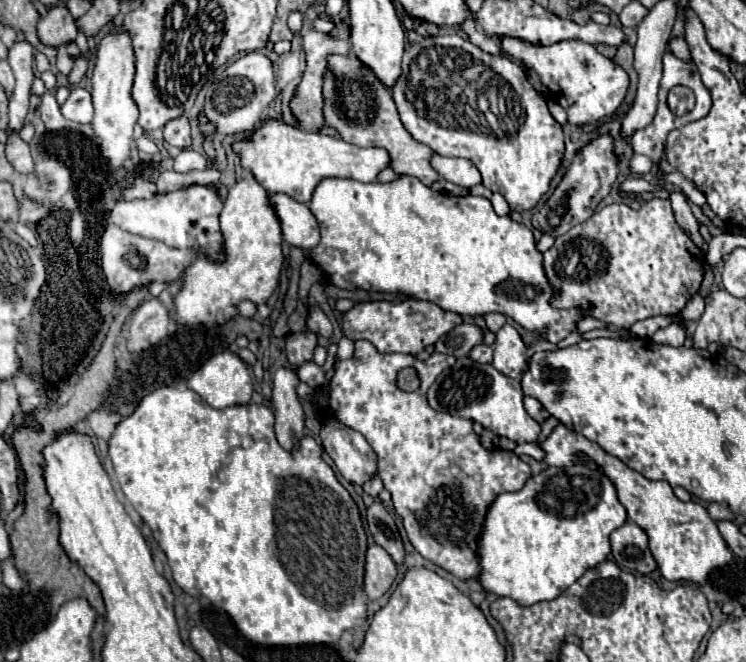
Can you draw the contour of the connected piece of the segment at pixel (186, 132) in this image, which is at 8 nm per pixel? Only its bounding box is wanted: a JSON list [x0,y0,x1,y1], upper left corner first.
[164,116,192,148]

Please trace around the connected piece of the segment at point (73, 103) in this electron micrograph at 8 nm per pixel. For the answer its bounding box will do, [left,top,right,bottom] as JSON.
[60,86,94,124]

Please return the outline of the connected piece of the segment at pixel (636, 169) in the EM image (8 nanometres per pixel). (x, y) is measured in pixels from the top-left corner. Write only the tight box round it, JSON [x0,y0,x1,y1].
[630,156,652,176]

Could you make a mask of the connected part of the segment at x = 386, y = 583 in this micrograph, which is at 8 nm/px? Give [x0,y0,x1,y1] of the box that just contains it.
[364,544,396,600]

